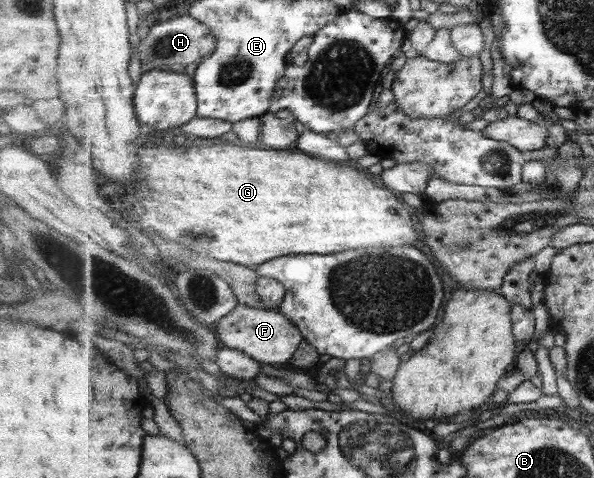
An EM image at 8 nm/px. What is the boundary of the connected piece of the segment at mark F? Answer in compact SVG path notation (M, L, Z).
M238 304L228 316L218 320L215 328L220 336L220 342L224 345L223 348L244 351L244 354L250 355L258 362L272 366L290 363L304 340L299 327L284 313L243 304Z

